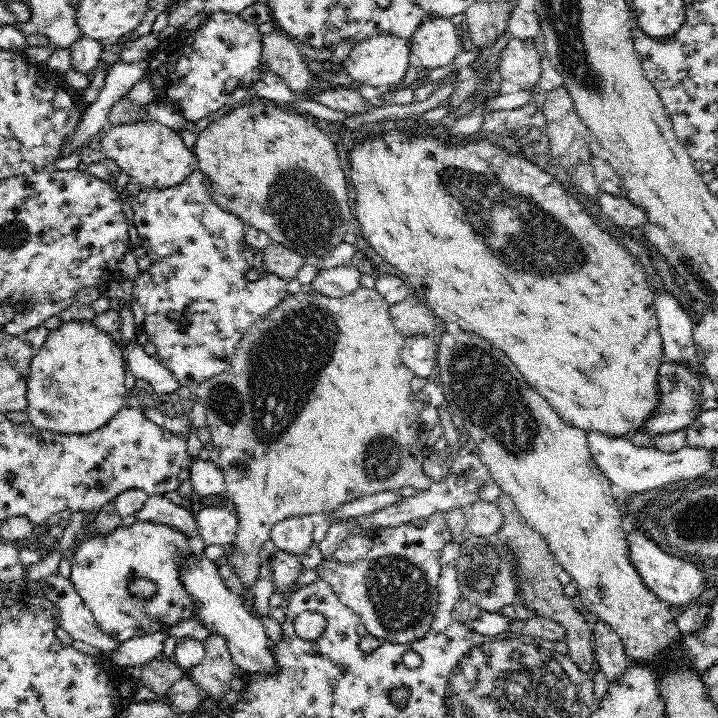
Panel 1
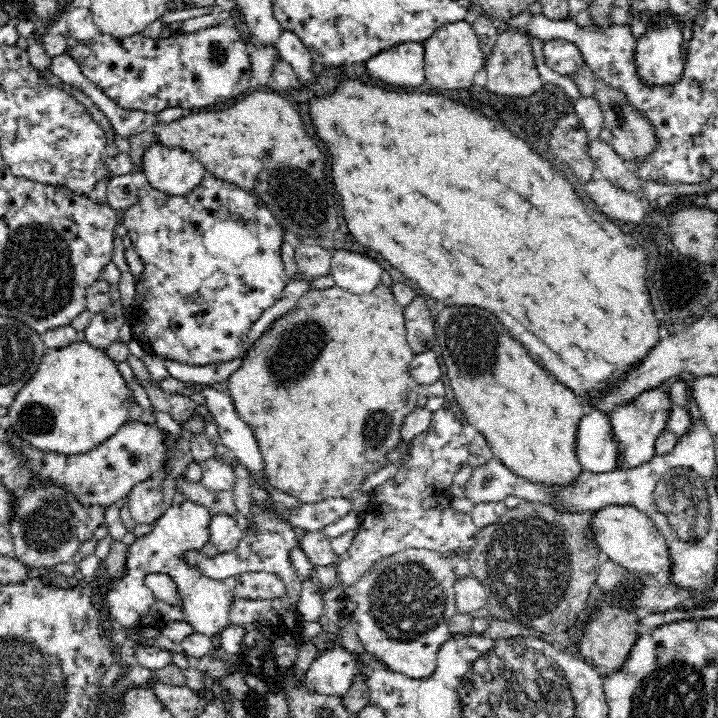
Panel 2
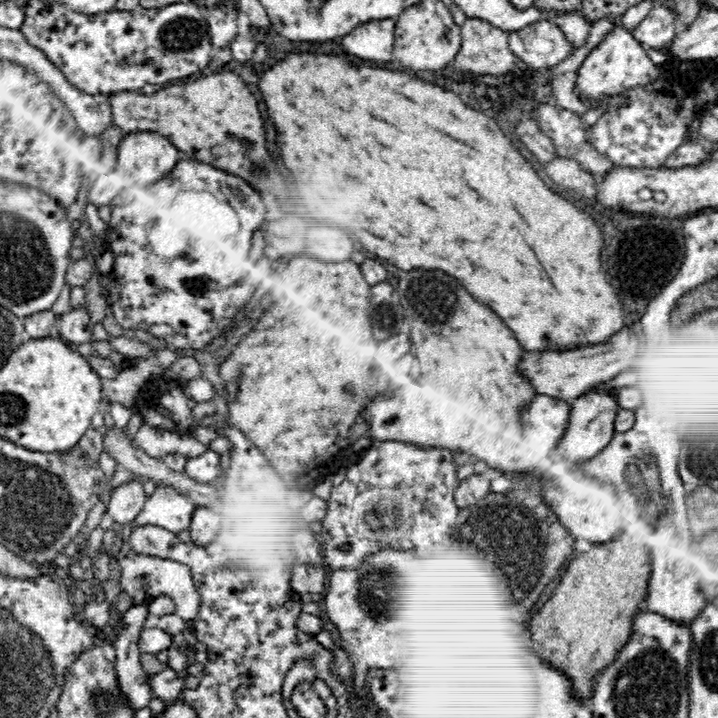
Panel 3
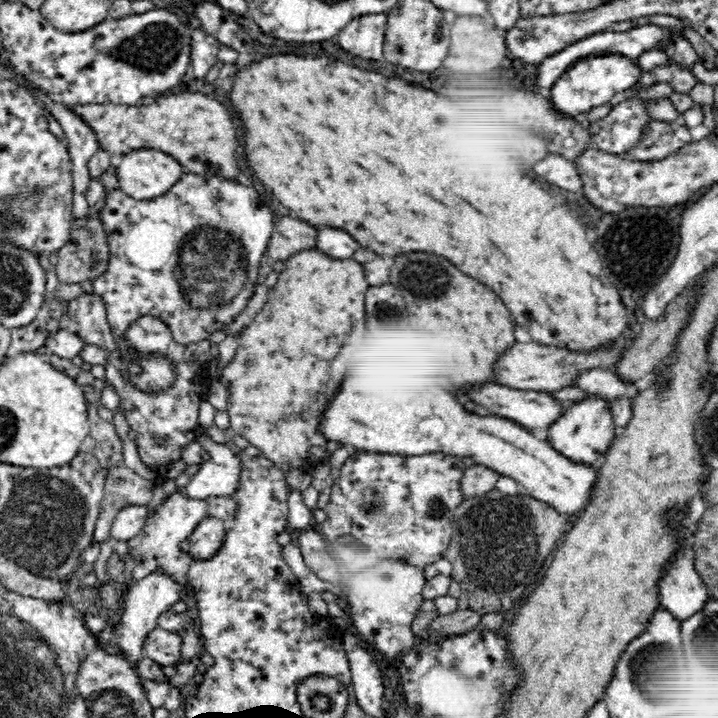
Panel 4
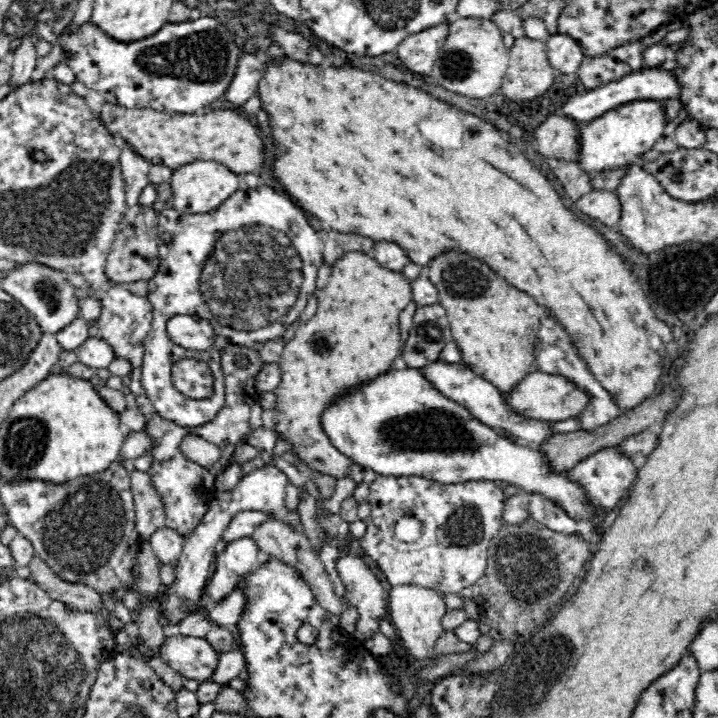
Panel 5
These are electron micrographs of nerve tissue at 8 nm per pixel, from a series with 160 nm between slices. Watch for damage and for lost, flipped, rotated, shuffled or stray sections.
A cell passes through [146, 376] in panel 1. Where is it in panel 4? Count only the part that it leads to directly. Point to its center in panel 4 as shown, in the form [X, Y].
[261, 640]

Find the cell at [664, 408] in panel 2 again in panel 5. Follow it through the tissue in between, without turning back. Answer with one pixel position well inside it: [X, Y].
[606, 475]

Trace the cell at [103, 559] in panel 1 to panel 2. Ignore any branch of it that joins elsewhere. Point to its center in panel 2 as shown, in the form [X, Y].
[205, 605]

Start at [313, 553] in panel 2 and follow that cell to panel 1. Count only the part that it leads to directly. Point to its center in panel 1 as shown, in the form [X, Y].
[294, 535]

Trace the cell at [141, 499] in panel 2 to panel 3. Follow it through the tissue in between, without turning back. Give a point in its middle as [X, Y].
[127, 501]

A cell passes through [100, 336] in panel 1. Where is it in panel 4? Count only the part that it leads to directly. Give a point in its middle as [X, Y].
[28, 414]

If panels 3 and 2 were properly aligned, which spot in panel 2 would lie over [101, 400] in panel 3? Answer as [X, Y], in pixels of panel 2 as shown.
[126, 414]

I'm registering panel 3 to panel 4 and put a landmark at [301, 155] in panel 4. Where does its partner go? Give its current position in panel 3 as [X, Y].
[311, 150]

